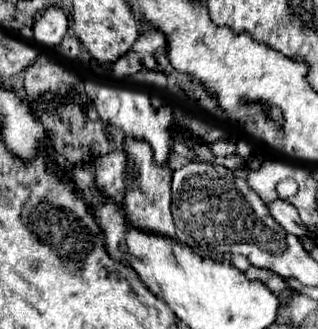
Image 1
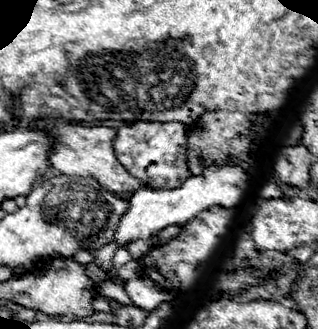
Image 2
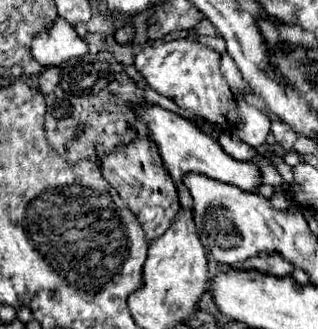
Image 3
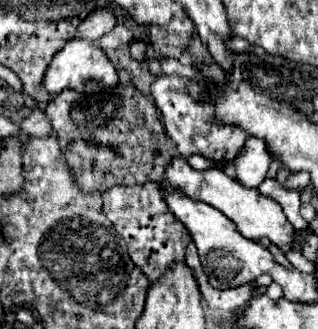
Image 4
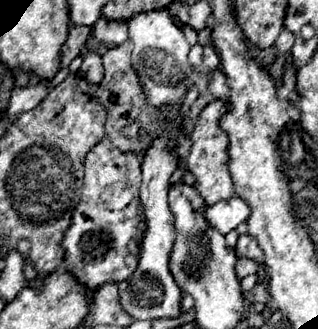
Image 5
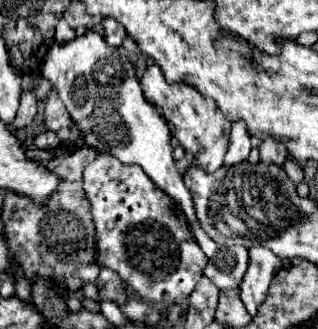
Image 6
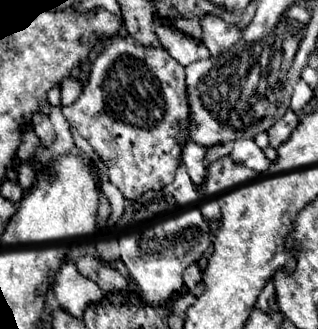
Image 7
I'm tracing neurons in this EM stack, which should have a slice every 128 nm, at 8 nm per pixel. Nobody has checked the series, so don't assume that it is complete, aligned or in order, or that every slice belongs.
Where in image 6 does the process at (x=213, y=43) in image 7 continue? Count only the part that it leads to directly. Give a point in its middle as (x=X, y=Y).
(x=252, y=294)

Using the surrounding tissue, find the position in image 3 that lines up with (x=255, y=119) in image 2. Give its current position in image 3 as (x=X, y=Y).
(x=57, y=121)

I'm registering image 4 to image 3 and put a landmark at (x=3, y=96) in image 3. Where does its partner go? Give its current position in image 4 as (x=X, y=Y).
(x=13, y=125)

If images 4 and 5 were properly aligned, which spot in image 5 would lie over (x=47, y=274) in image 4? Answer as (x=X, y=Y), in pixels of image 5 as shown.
(x=1, y=175)

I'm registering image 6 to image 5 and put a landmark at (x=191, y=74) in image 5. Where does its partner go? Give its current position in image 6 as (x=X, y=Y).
(x=117, y=62)

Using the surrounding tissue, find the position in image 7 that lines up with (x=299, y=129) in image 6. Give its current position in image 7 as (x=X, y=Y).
(x=316, y=131)

